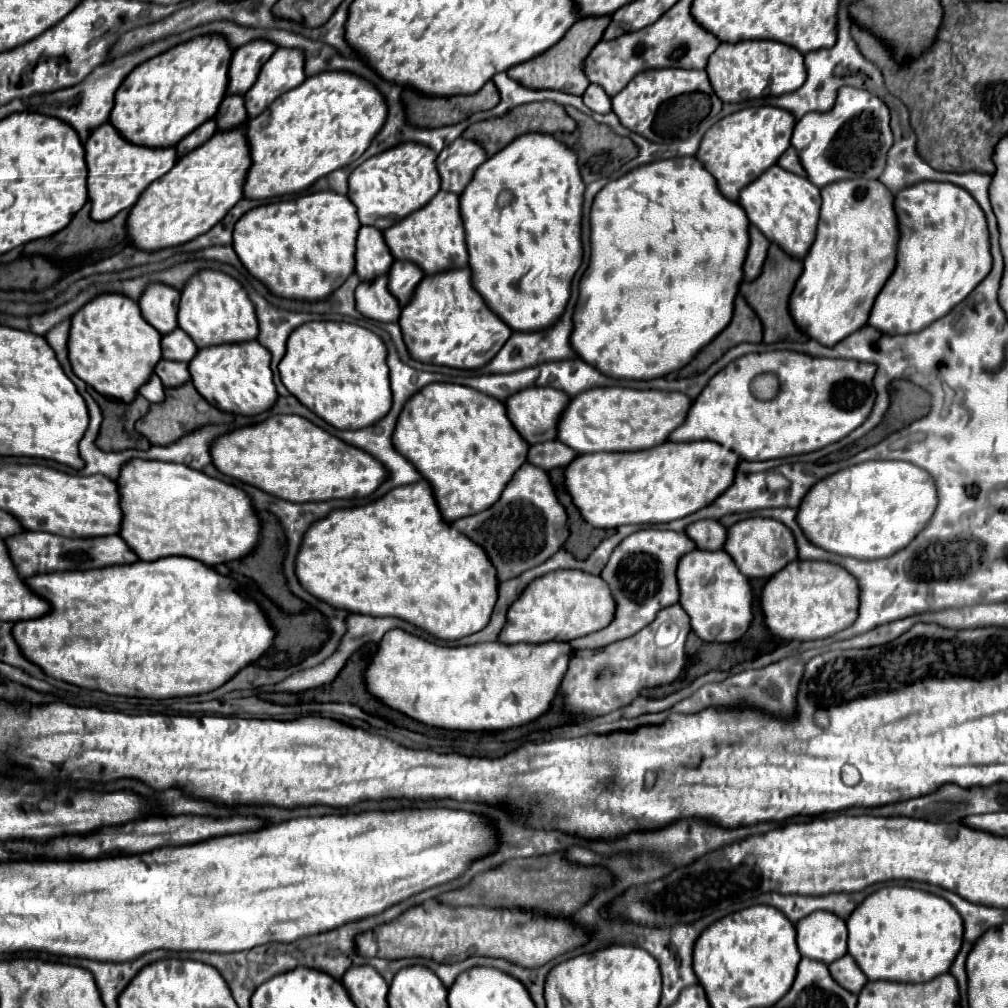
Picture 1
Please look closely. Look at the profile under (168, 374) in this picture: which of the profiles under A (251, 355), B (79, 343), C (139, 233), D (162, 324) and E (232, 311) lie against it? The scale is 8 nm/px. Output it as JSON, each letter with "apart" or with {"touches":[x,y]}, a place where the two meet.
{"A":{"touches":[188,371]},"B":{"touches":[156,364]},"C":"apart","D":"apart","E":"apart"}

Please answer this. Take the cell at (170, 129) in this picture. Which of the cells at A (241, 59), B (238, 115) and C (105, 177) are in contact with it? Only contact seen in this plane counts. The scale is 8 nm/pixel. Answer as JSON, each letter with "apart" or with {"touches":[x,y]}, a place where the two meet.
{"A":{"touches":[228,71]},"B":{"touches":[219,105]},"C":{"touches":[137,143]}}

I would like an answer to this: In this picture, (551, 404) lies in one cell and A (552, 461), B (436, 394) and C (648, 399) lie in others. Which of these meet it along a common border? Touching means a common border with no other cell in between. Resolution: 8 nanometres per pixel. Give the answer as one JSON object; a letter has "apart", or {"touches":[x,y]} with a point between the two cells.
{"A":{"touches":[542,441]},"B":{"touches":[513,425]},"C":{"touches":[559,417]}}

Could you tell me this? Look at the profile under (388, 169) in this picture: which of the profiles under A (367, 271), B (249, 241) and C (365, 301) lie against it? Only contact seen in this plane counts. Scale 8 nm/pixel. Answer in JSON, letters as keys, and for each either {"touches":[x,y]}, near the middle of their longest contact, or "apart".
{"A":{"touches":[372,226]},"B":{"touches":[355,209]},"C":"apart"}

